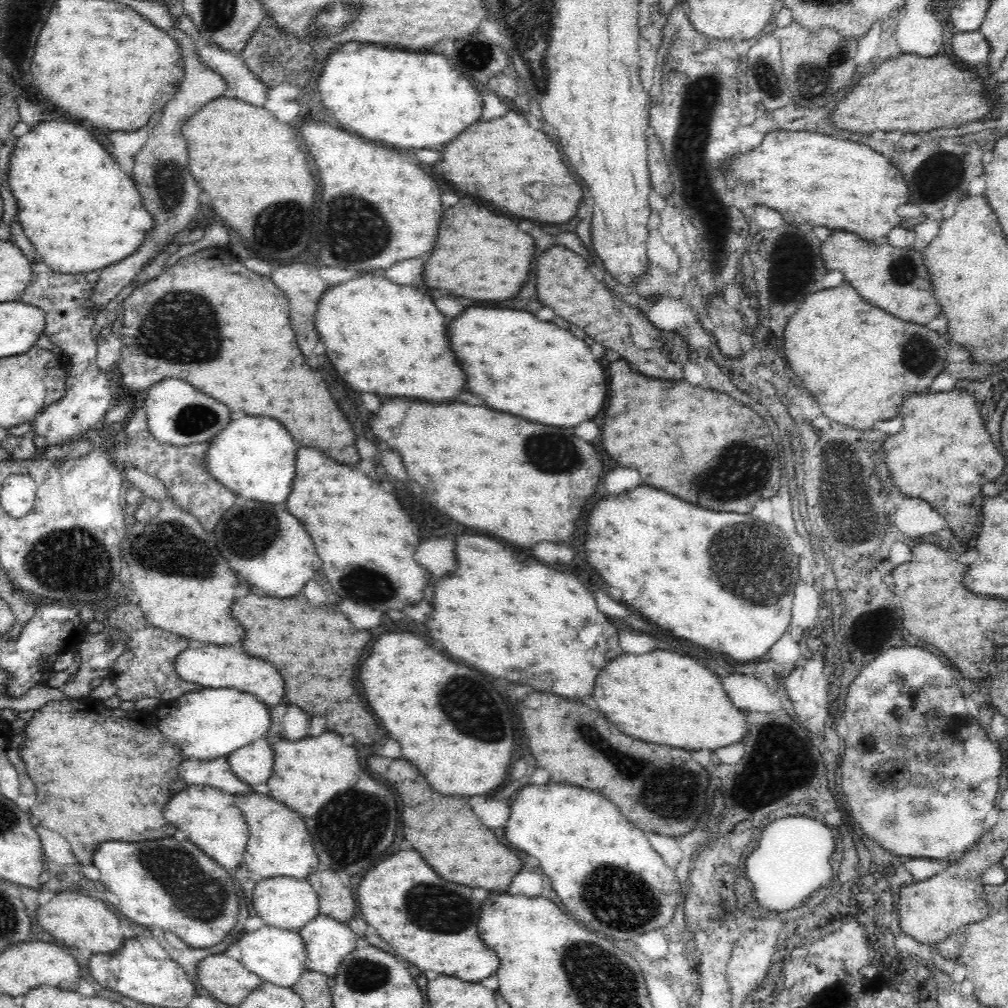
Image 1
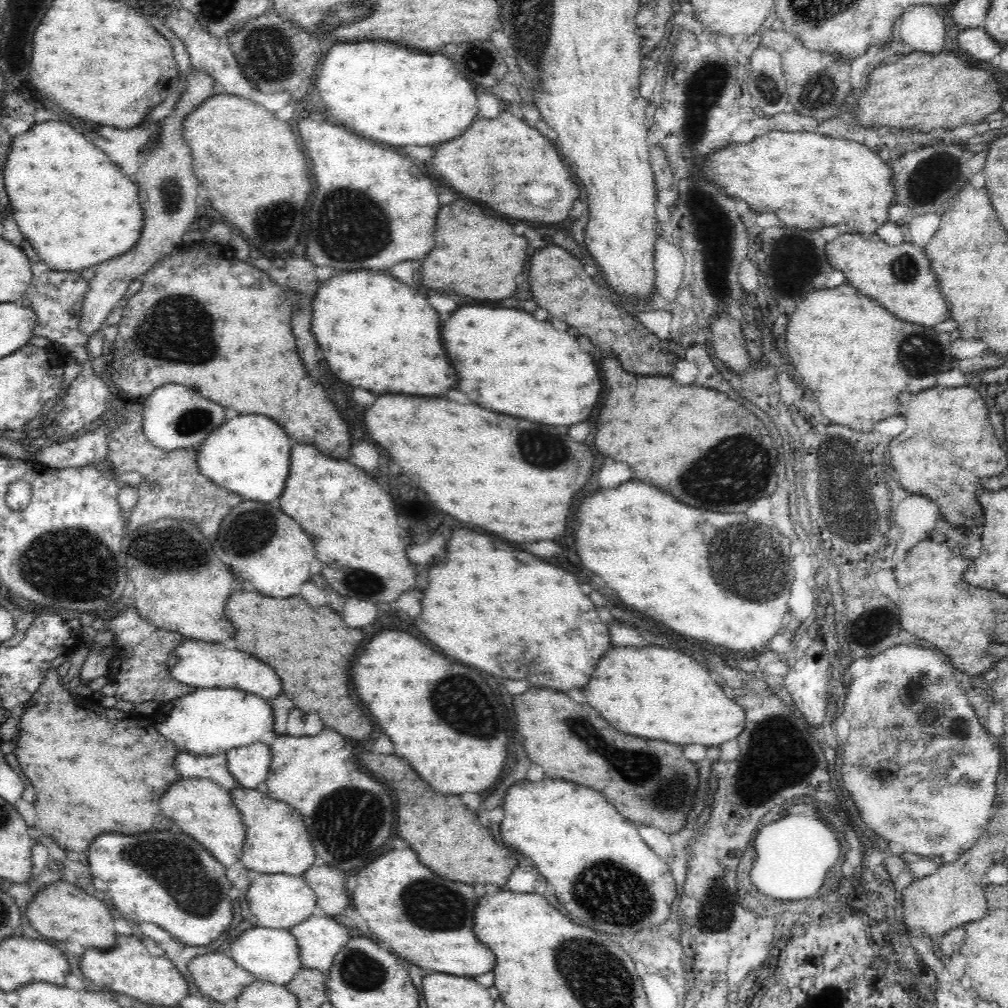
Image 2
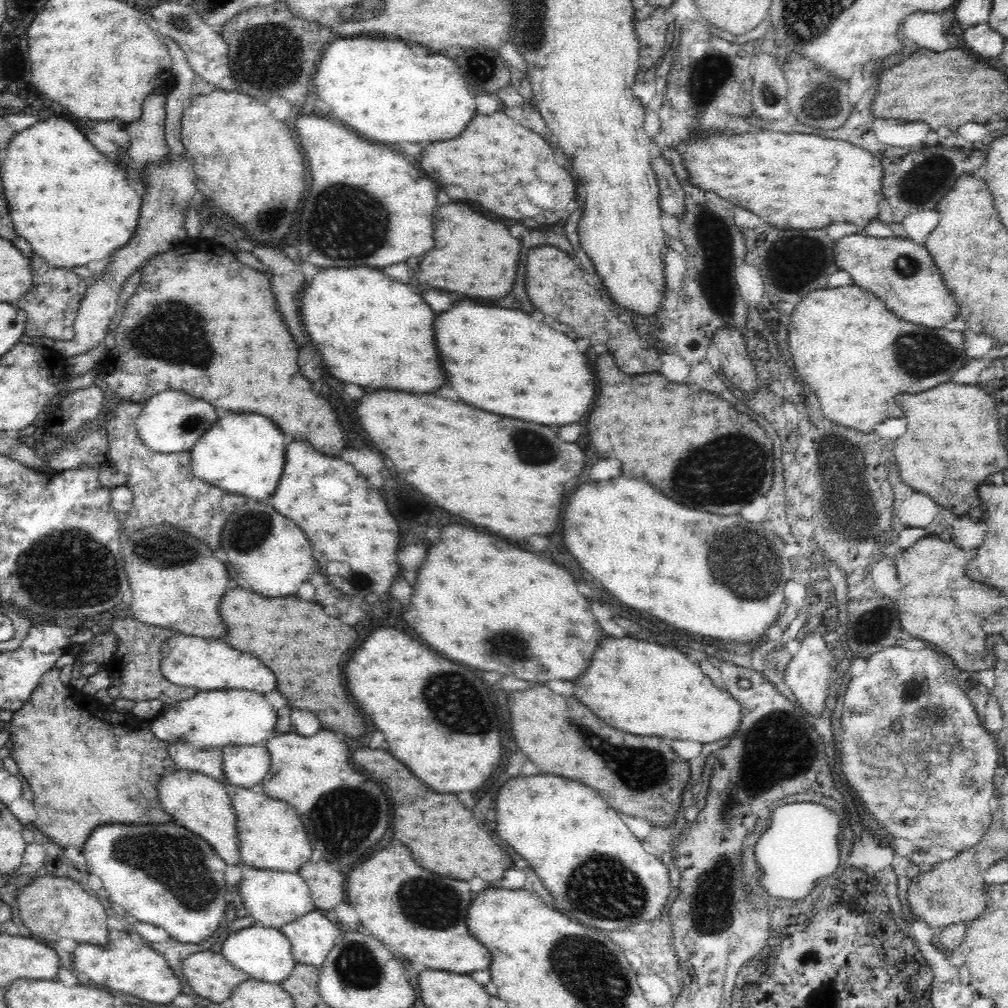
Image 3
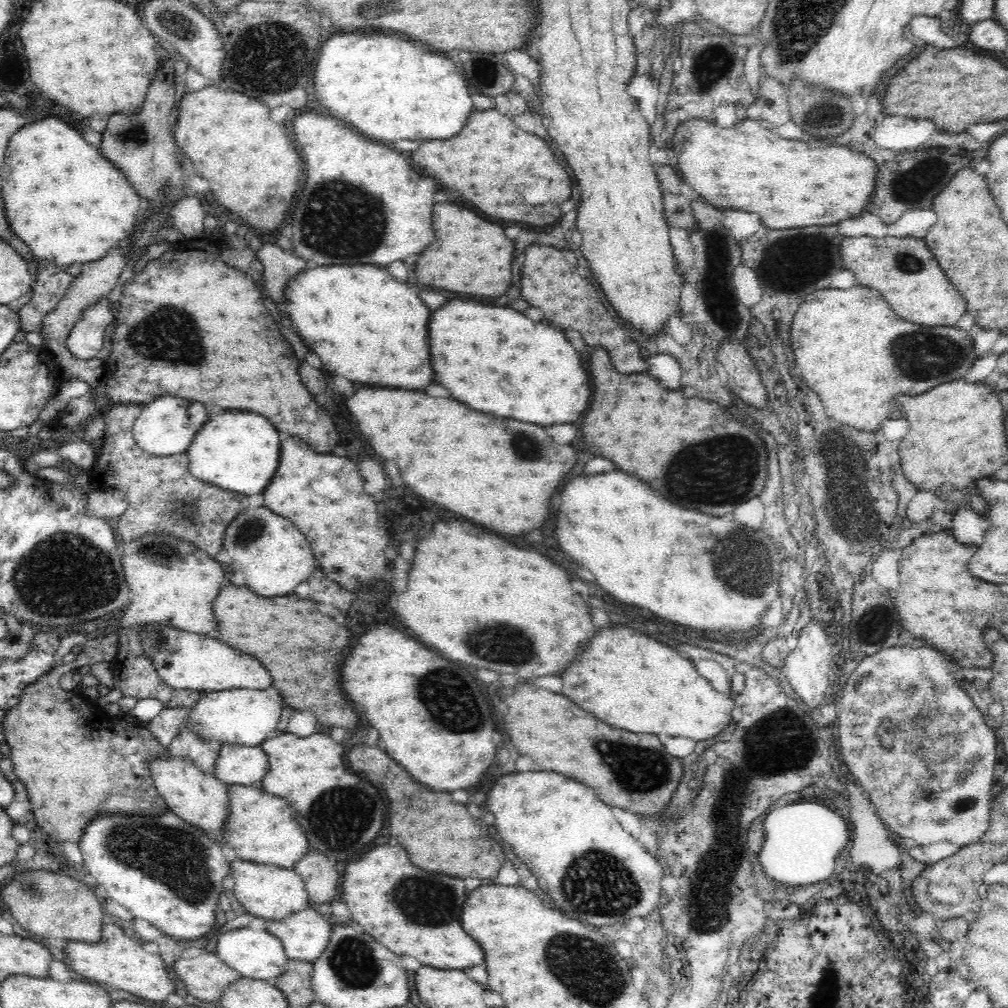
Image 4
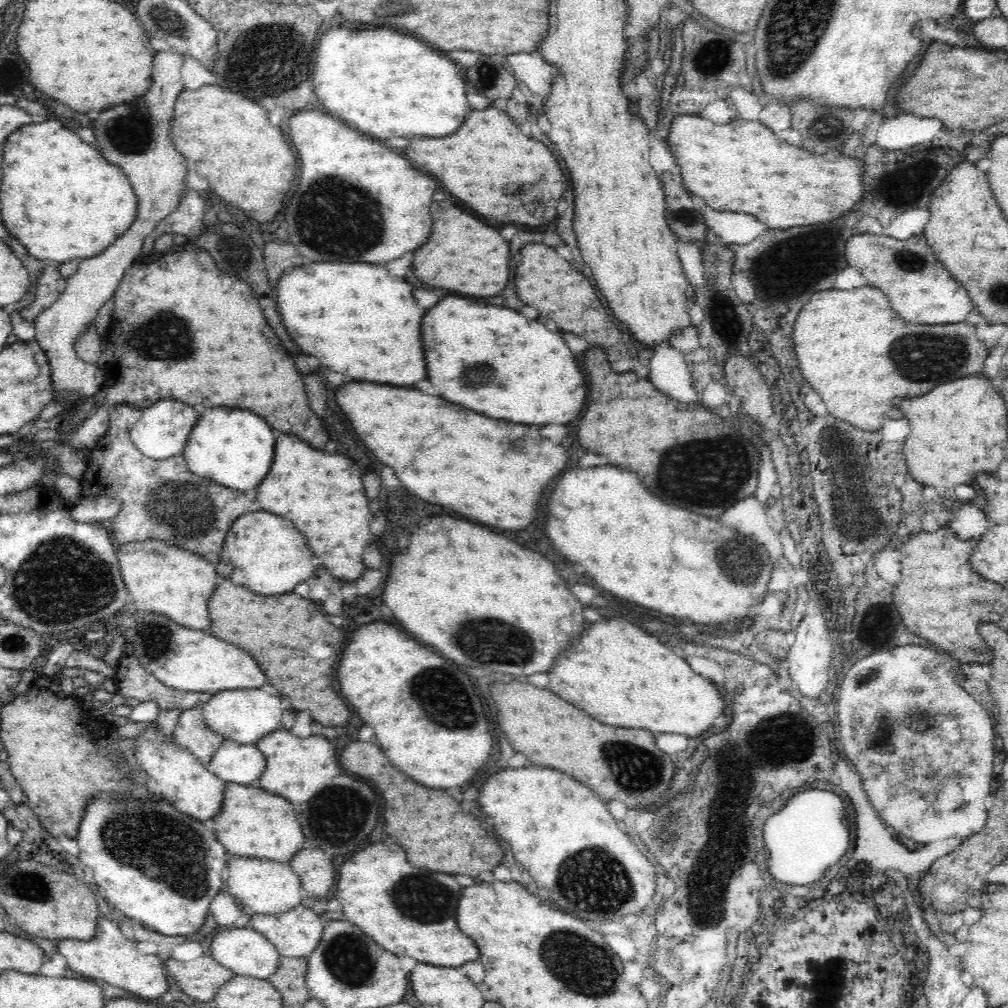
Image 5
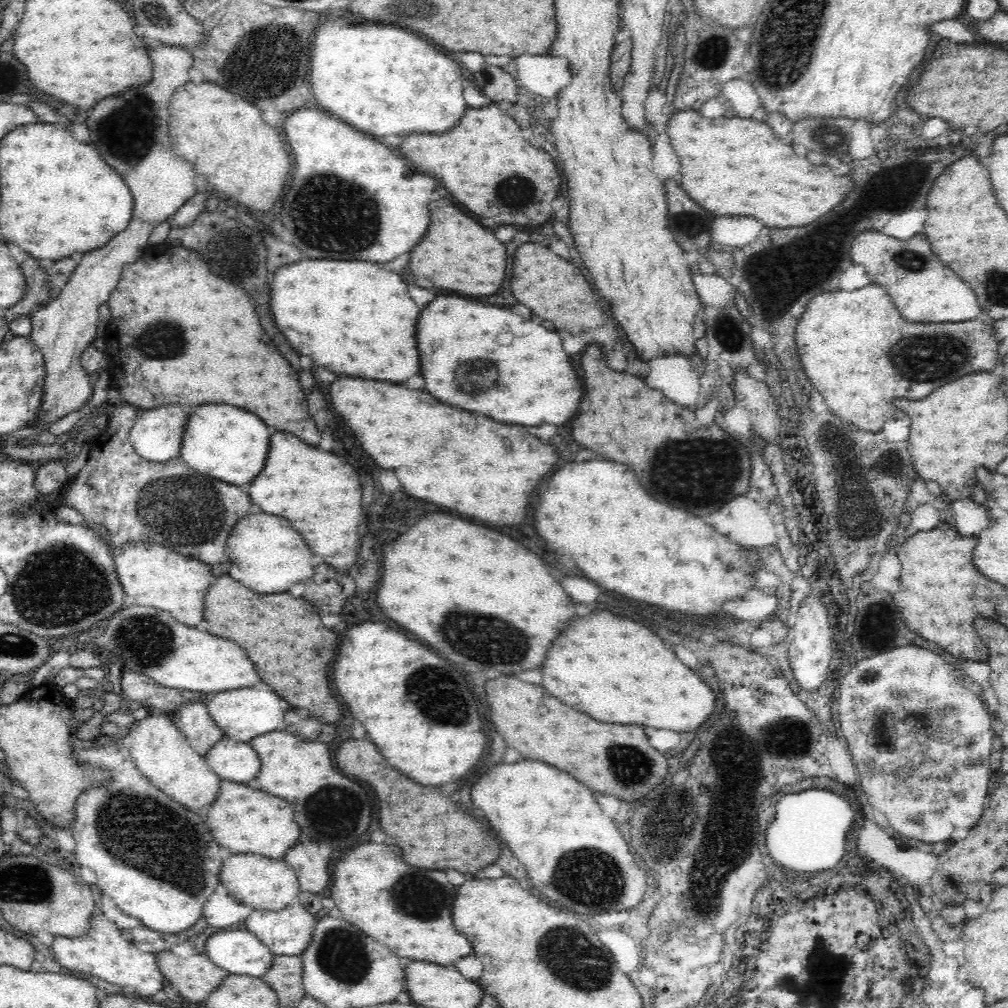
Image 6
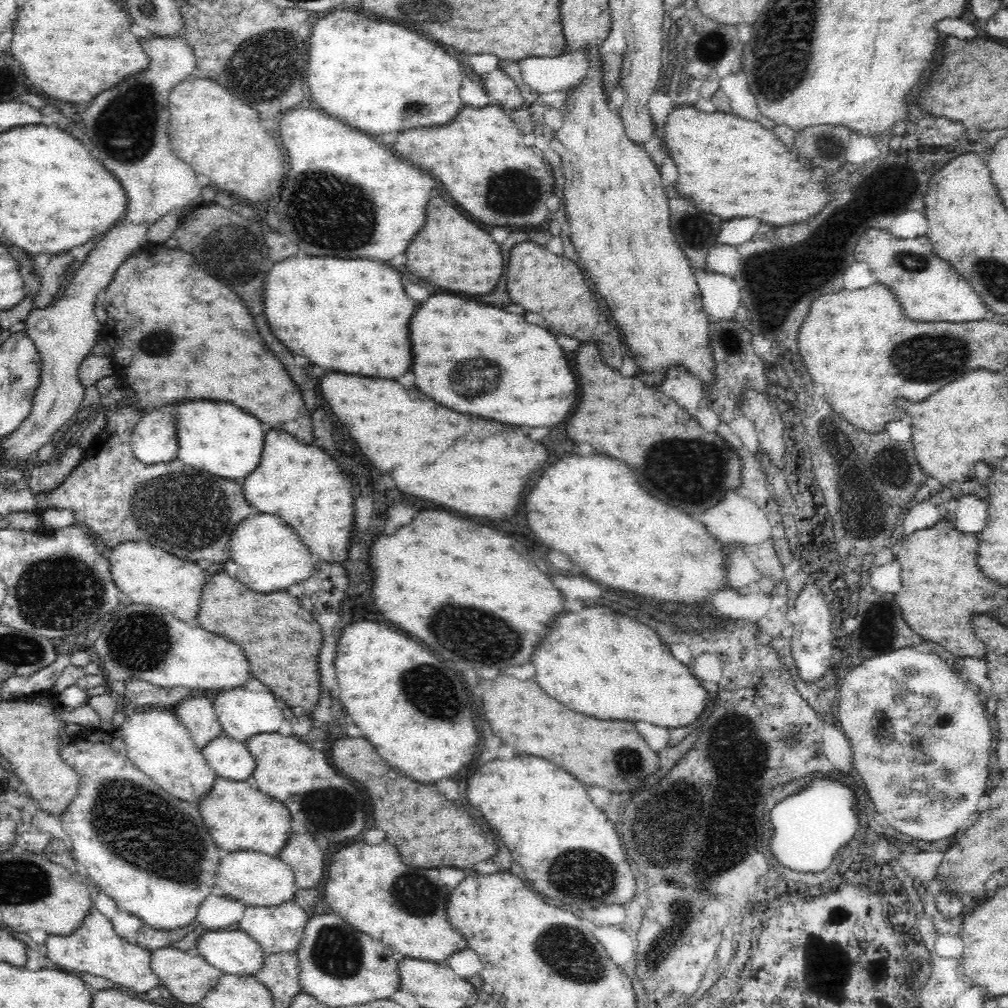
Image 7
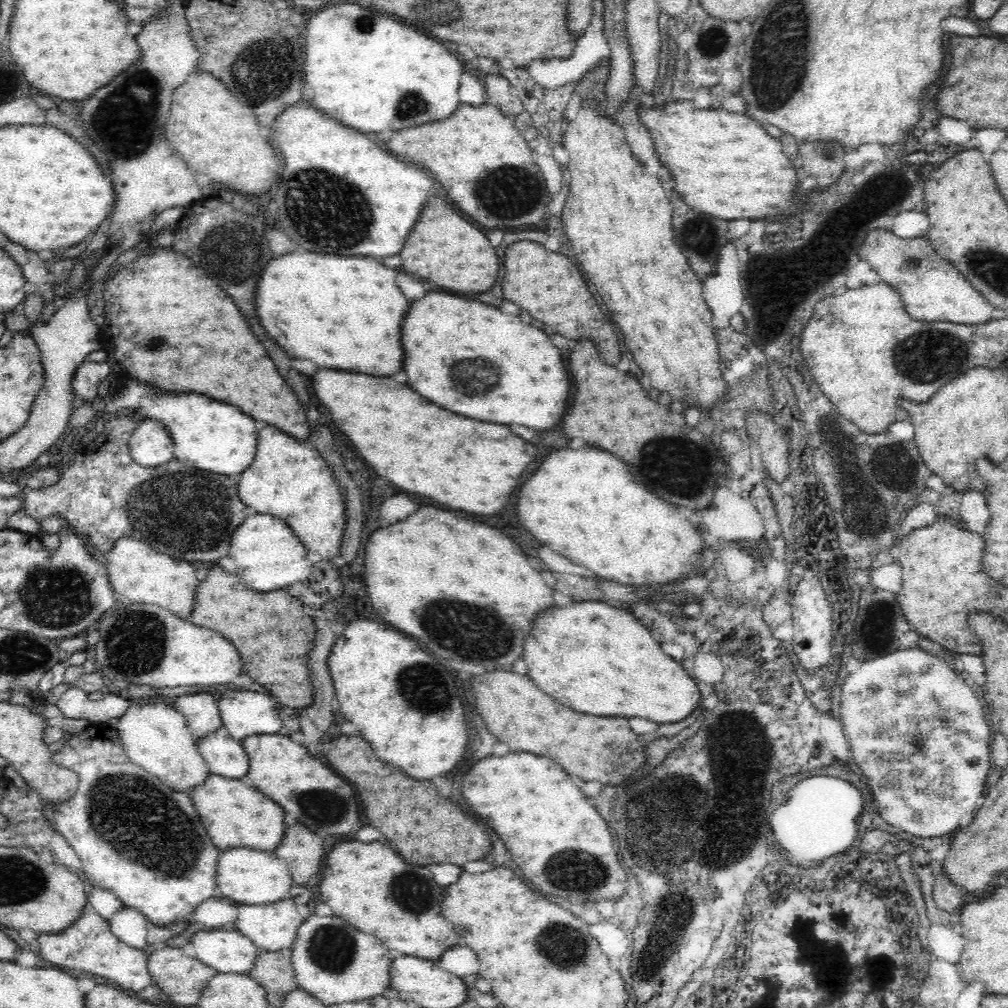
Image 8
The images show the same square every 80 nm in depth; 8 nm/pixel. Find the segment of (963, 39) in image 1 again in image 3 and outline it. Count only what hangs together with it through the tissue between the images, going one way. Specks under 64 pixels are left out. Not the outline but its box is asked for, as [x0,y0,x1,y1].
[963,20,1006,58]

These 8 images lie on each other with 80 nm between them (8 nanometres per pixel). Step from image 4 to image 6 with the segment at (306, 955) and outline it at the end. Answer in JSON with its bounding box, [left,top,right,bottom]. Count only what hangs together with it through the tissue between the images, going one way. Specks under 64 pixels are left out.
[243,898,316,956]

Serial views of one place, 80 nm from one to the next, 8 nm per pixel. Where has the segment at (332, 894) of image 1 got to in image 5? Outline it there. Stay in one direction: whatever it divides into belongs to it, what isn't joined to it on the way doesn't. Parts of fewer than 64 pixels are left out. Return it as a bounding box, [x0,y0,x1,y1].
[288,848,334,898]

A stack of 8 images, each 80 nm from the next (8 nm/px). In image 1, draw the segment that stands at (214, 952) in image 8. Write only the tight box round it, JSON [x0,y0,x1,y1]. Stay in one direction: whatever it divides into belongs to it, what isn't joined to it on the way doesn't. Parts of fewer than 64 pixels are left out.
[238,925,306,988]

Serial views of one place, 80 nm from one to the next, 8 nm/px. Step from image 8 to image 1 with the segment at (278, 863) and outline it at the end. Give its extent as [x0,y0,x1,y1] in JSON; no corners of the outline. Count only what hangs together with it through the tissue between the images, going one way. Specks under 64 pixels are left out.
[251,876,320,931]

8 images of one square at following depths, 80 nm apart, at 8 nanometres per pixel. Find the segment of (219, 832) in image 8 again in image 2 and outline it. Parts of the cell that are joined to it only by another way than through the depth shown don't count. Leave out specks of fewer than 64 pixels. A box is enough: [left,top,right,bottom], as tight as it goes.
[228,787,314,877]

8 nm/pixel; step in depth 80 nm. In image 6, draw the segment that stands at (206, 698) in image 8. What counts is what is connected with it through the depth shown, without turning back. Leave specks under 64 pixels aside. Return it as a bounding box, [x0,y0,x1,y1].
[171,700,225,757]

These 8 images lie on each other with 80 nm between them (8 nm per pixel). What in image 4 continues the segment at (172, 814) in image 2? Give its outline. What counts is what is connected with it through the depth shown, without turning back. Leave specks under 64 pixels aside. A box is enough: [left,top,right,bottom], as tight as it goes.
[150,754,229,844]

